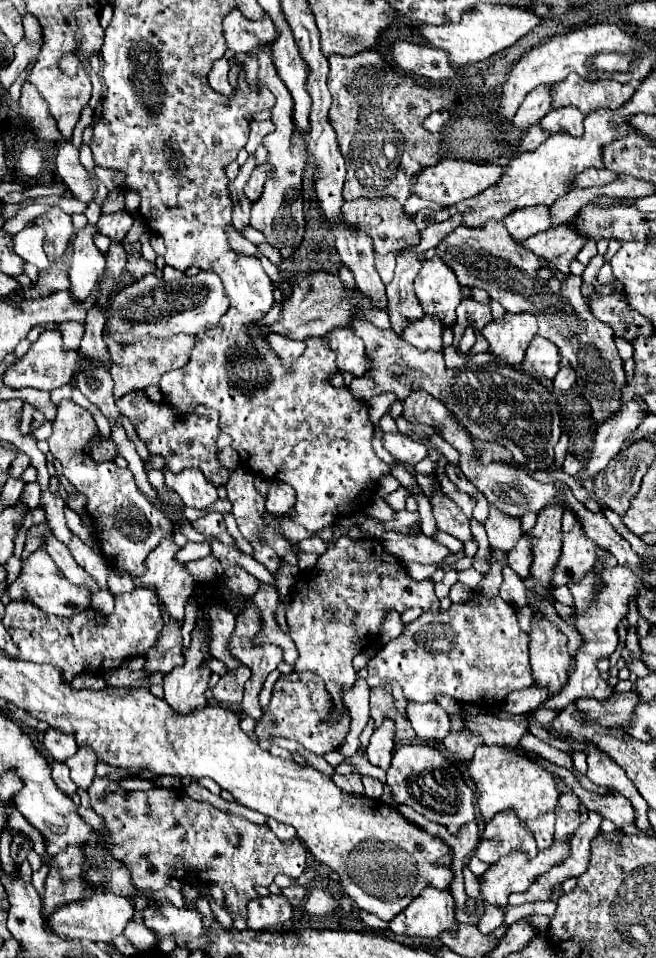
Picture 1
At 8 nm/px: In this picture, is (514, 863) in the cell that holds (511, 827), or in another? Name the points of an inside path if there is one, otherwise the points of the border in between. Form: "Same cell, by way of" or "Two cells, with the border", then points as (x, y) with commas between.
Two cells, with the border (491, 864), (496, 864), (503, 856), (507, 856), (509, 852), (519, 851), (524, 852), (527, 856), (535, 857), (538, 854), (539, 850)

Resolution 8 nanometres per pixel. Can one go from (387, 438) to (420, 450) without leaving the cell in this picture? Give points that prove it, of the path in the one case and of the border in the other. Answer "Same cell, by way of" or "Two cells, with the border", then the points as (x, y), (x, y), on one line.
Same cell, by way of (406, 450)

